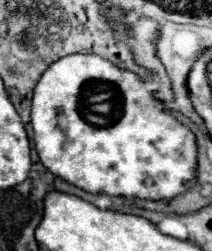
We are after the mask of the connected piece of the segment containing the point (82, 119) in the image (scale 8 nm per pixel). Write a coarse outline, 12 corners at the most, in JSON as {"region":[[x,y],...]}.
{"region":[[96,54],[34,88],[40,162],[86,192],[170,200],[194,134]]}

